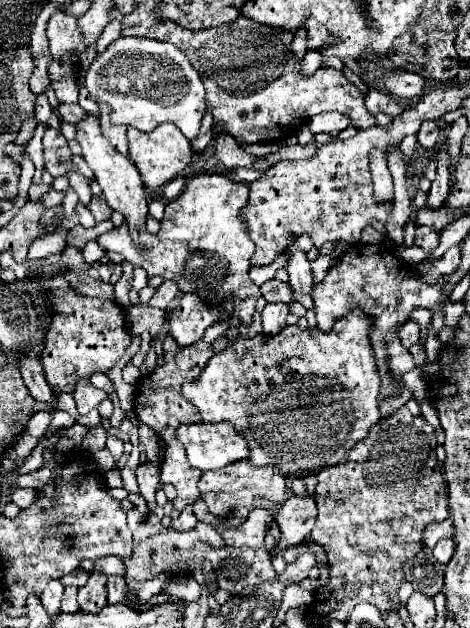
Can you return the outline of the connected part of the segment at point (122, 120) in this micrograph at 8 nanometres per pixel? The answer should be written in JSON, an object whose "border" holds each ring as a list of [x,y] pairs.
{"border":[[[119,37],[95,61],[107,61],[107,67],[93,63],[85,73],[83,85],[95,103],[107,103],[111,107],[111,123],[131,125],[139,131],[153,131],[159,123],[173,123],[189,141],[199,135],[199,123],[205,115],[205,87],[195,67],[175,45],[143,37]]]}

